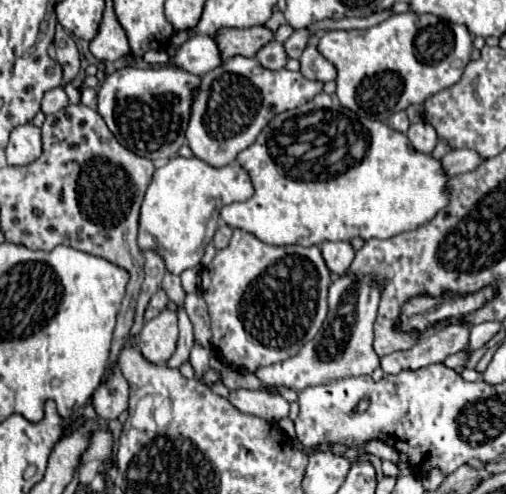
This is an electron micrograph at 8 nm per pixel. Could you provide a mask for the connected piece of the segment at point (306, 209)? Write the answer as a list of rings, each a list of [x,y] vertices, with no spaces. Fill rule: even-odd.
[[[324,91],[318,93],[312,101],[304,103],[302,107],[292,109],[292,111],[284,111],[278,117],[274,117],[274,121],[270,121],[266,125],[266,129],[262,129],[258,139],[250,147],[246,147],[242,153],[238,153],[236,161],[250,173],[250,179],[252,179],[256,191],[248,201],[230,203],[230,205],[222,207],[222,219],[232,229],[236,229],[236,227],[244,229],[244,231],[256,235],[260,241],[264,241],[268,245],[294,245],[296,243],[296,245],[312,247],[312,245],[322,245],[324,241],[352,241],[354,237],[360,237],[364,241],[374,239],[374,237],[376,239],[390,239],[398,233],[414,231],[420,225],[426,225],[426,221],[432,221],[436,217],[436,213],[450,203],[450,187],[448,187],[450,177],[448,177],[448,173],[446,173],[440,159],[434,159],[432,155],[426,155],[426,153],[418,153],[404,133],[390,129],[382,121],[368,119],[368,117],[358,117],[354,111],[342,107],[338,103],[338,99],[334,99],[332,95],[326,95]]]

